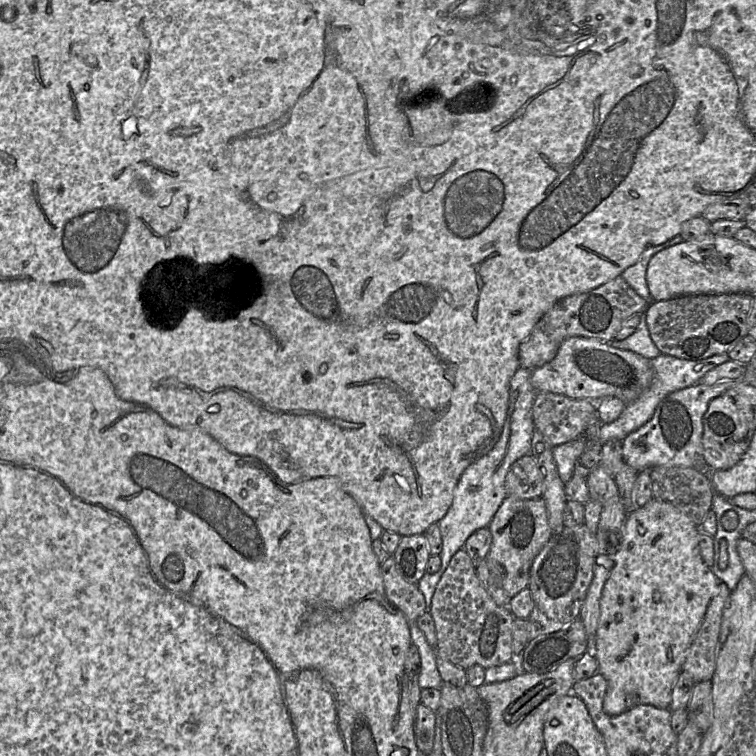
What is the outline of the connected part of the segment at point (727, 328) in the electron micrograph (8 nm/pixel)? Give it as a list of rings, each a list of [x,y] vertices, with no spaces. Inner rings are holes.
[[[705,294],[681,296],[650,304],[644,314],[650,337],[661,354],[701,360],[727,354],[748,335],[748,316],[754,294]]]

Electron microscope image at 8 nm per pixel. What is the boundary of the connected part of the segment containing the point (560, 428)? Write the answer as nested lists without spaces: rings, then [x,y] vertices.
[[[551,392],[537,393],[532,408],[535,428],[551,446],[565,444],[583,436],[591,426],[603,424],[599,420],[596,404],[597,402],[573,399]]]

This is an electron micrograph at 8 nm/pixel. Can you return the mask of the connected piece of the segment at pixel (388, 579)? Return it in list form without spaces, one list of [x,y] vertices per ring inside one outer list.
[[[393,555],[380,565],[386,596],[408,622],[416,622],[426,612],[426,601],[417,584],[406,581],[400,574]]]

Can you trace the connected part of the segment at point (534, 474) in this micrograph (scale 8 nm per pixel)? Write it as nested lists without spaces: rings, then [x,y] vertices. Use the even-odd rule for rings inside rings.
[[[530,453],[518,459],[506,476],[507,495],[519,499],[541,498],[543,474],[536,458]]]

